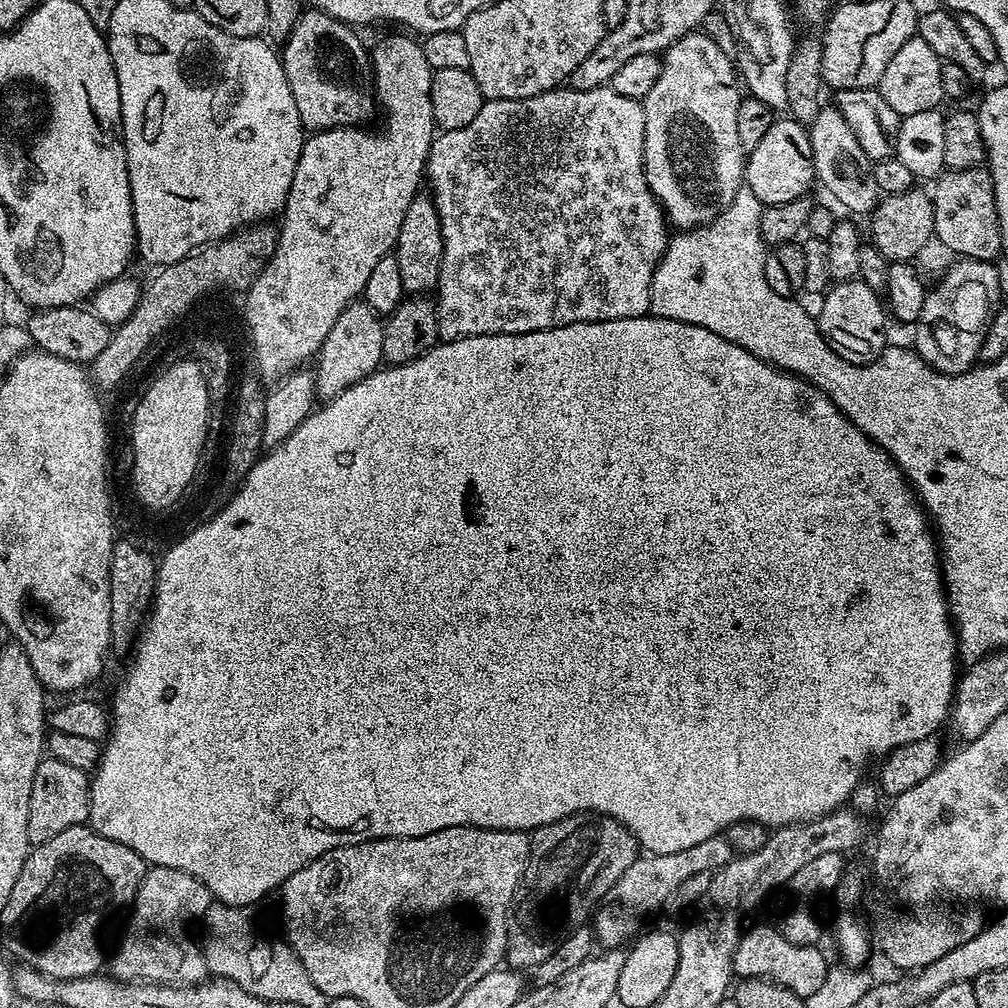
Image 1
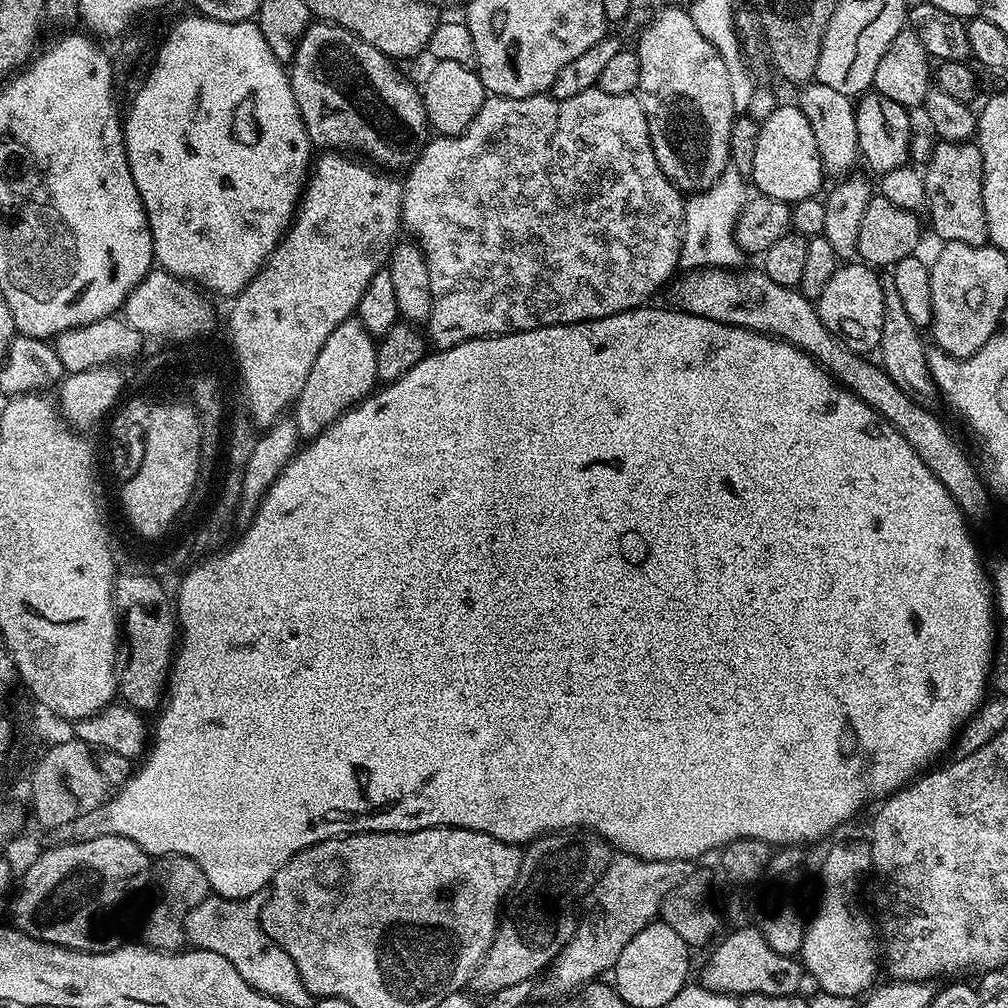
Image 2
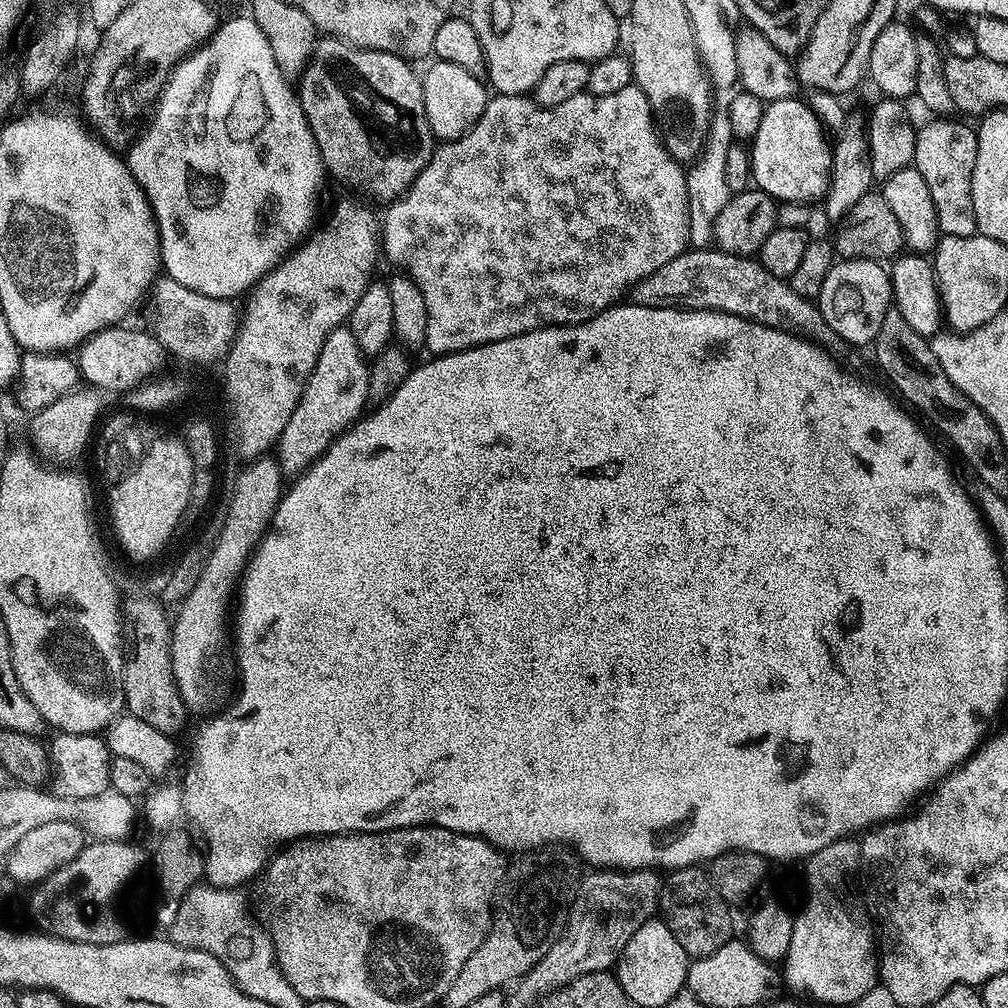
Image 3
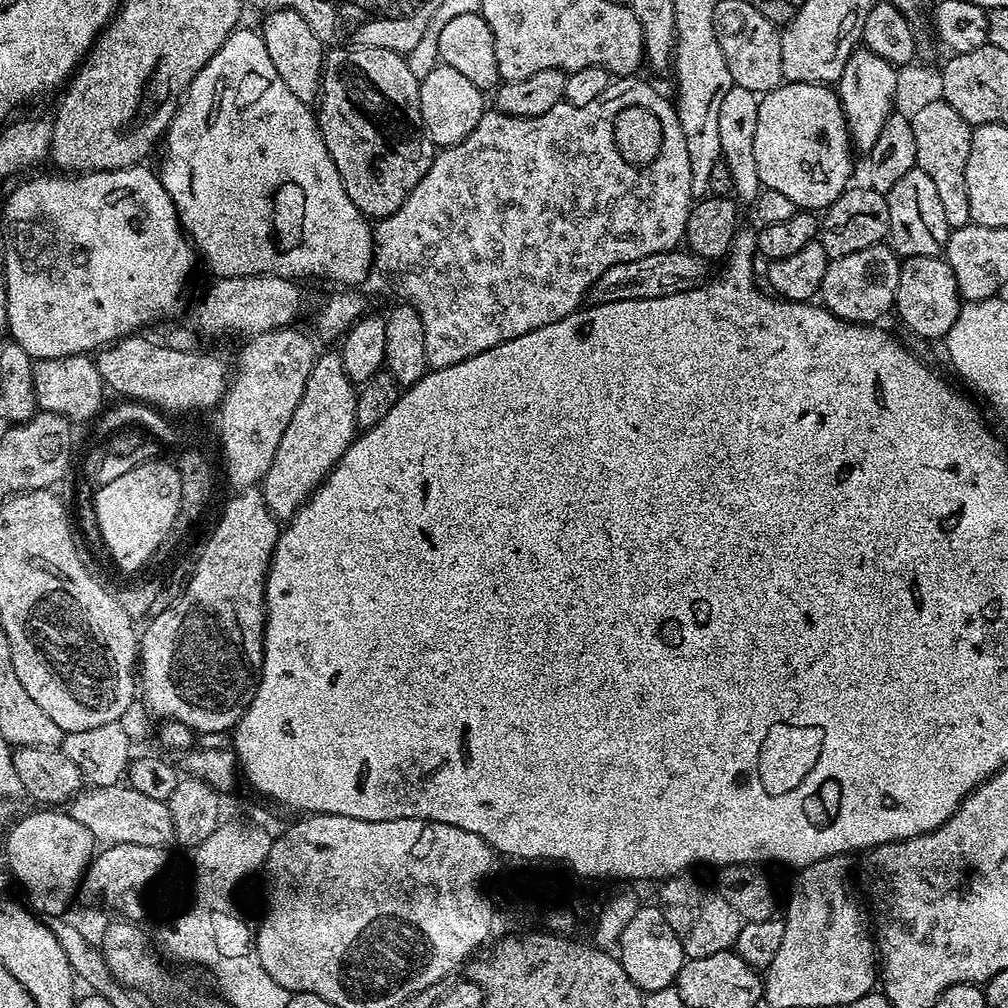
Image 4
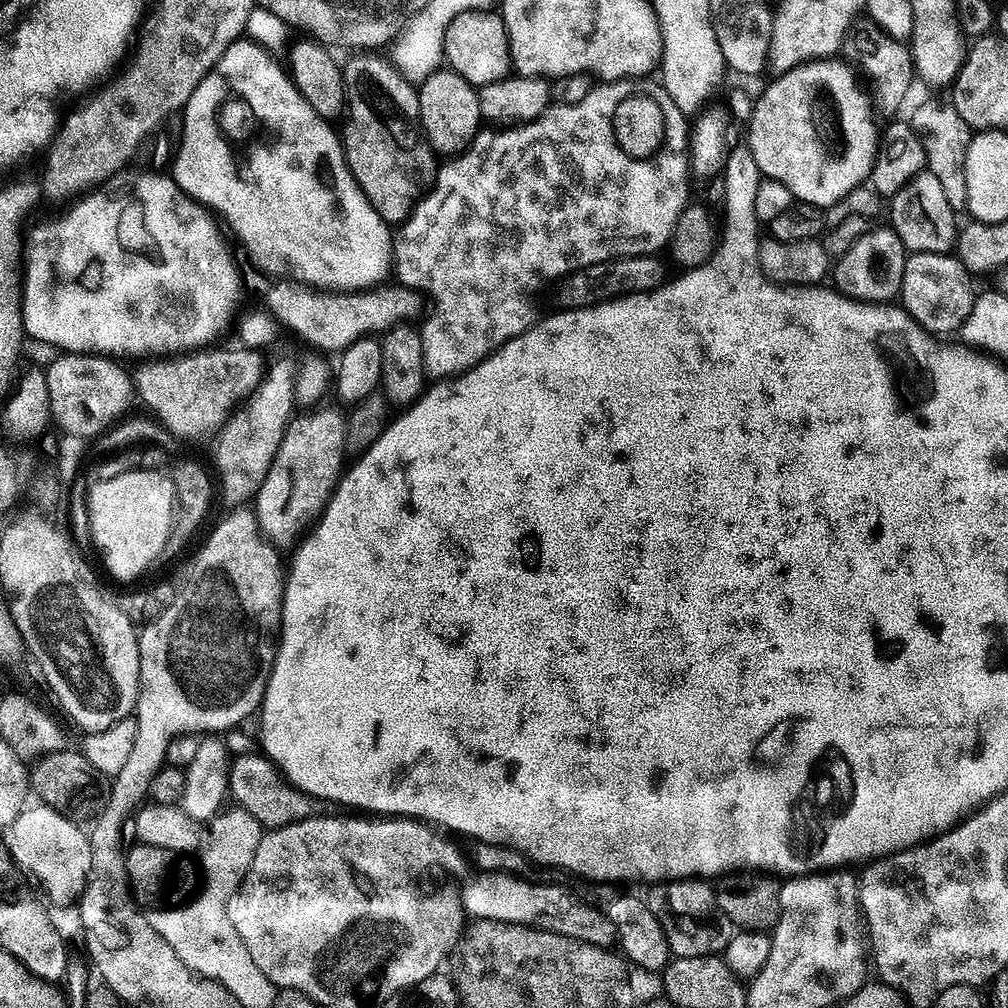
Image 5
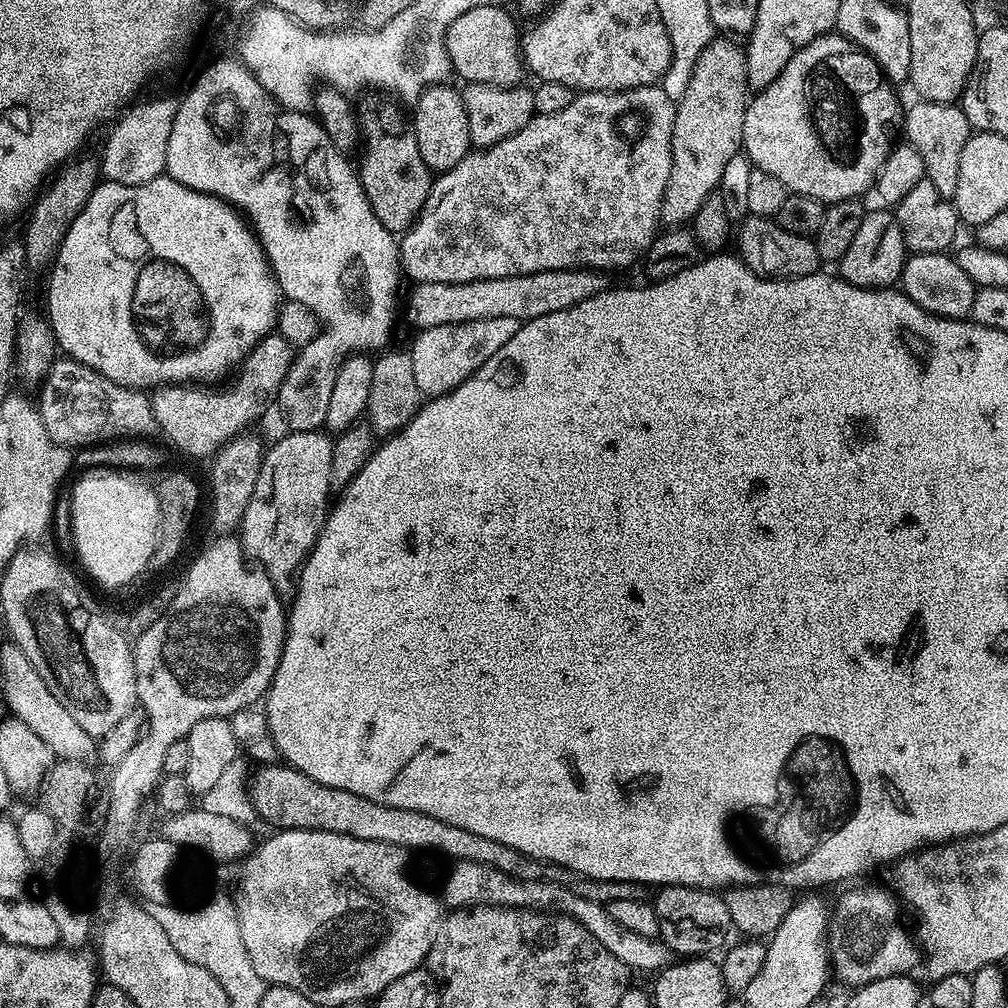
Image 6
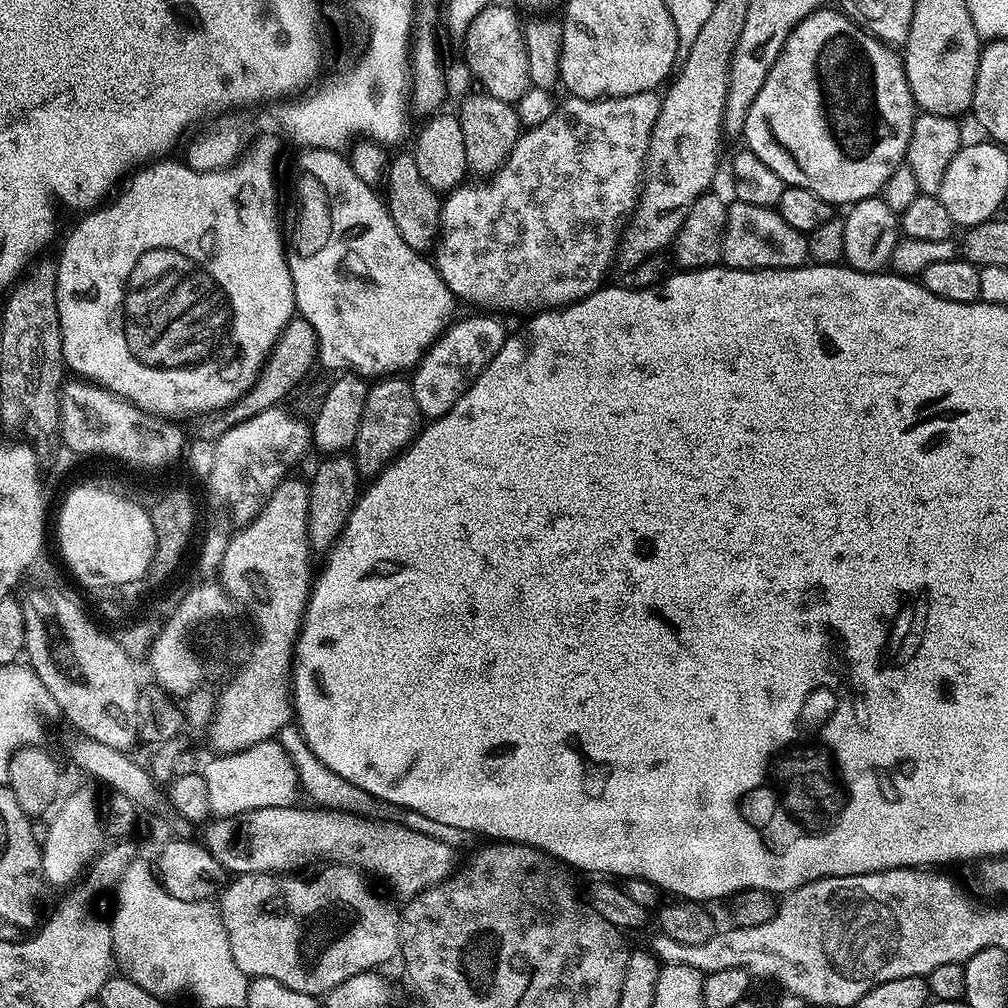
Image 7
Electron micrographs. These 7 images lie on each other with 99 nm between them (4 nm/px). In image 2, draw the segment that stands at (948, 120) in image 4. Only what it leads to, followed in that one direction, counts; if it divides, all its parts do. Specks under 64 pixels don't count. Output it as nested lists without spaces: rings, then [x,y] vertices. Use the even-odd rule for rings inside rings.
[[[940,142],[923,165],[926,186],[926,213],[932,228],[944,242],[966,242],[966,246],[989,243],[986,206],[982,206],[982,150],[979,143]]]

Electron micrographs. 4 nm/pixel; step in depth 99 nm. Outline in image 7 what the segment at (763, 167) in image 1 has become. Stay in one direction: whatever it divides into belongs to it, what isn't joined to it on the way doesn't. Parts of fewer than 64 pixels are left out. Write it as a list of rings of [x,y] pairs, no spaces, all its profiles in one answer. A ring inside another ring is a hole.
[[[825,6],[819,8],[817,12],[811,12],[806,19],[798,22],[790,38],[786,38],[784,49],[778,54],[770,74],[766,74],[766,82],[762,82],[762,90],[758,90],[758,98],[754,98],[746,114],[742,139],[748,143],[745,144],[747,151],[758,154],[758,158],[762,158],[762,162],[766,162],[766,166],[770,166],[770,170],[774,170],[774,174],[778,174],[778,178],[782,178],[785,185],[814,190],[818,198],[830,201],[833,206],[840,206],[840,204],[851,206],[859,200],[877,195],[883,189],[886,178],[894,174],[899,164],[905,163],[910,134],[918,115],[918,109],[910,94],[910,86],[904,73],[903,59],[892,52],[895,51],[889,45],[882,43],[877,36],[871,36],[865,28],[859,28],[843,11],[835,12],[831,6]]]

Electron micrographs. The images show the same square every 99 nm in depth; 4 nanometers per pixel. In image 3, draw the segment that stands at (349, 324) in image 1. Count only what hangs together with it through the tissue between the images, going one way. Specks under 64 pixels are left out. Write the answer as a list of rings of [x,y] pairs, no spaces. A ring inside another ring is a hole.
[[[347,326],[328,333],[326,342],[322,342],[322,354],[318,354],[318,362],[314,362],[314,370],[302,390],[302,398],[298,406],[294,406],[294,414],[290,414],[290,422],[286,422],[286,430],[282,430],[275,449],[274,456],[281,472],[305,472],[334,440],[361,419],[364,404],[369,403],[369,367],[369,361],[360,351],[358,342],[354,342],[354,334]]]

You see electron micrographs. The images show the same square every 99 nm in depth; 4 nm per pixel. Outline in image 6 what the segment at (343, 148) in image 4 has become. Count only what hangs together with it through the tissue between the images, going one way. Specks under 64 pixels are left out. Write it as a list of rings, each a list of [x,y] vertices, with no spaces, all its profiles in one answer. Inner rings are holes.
[[[368,94],[358,104],[362,153],[364,161],[358,164],[360,185],[382,226],[393,234],[403,234],[420,218],[425,204],[429,203],[433,173],[418,154],[409,117],[400,113],[395,99],[384,94]]]

